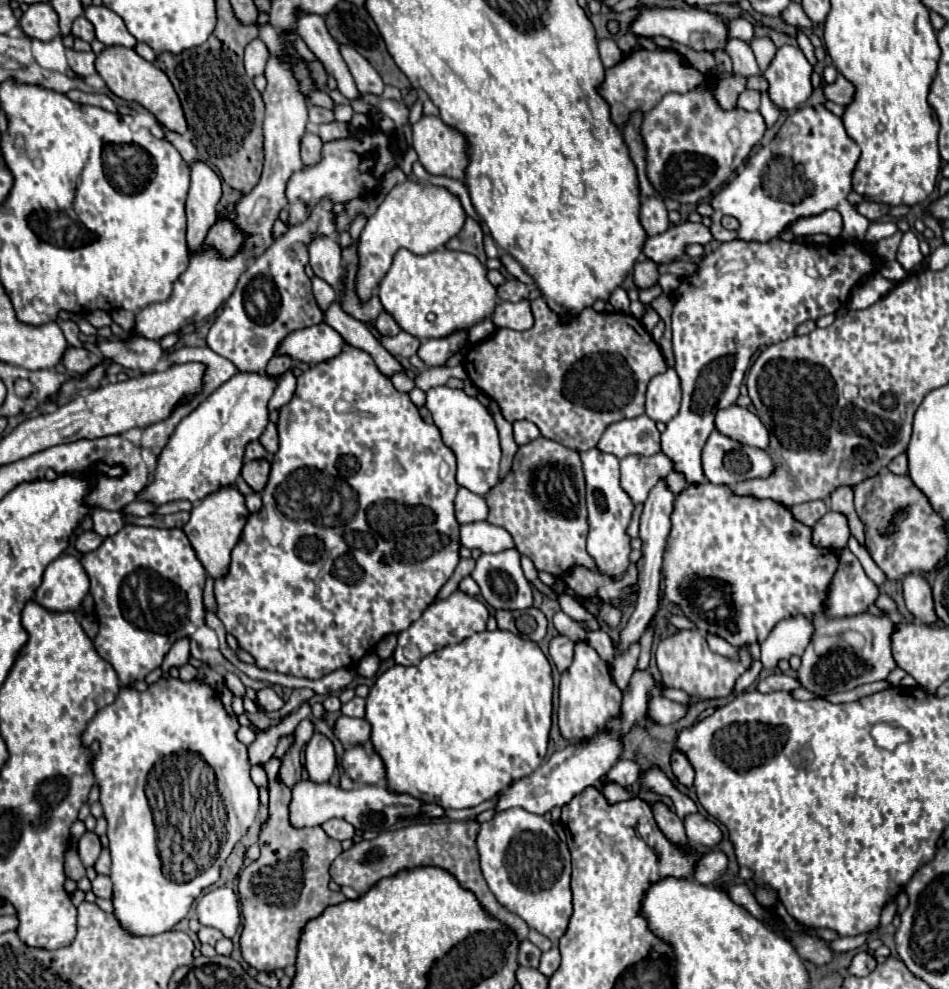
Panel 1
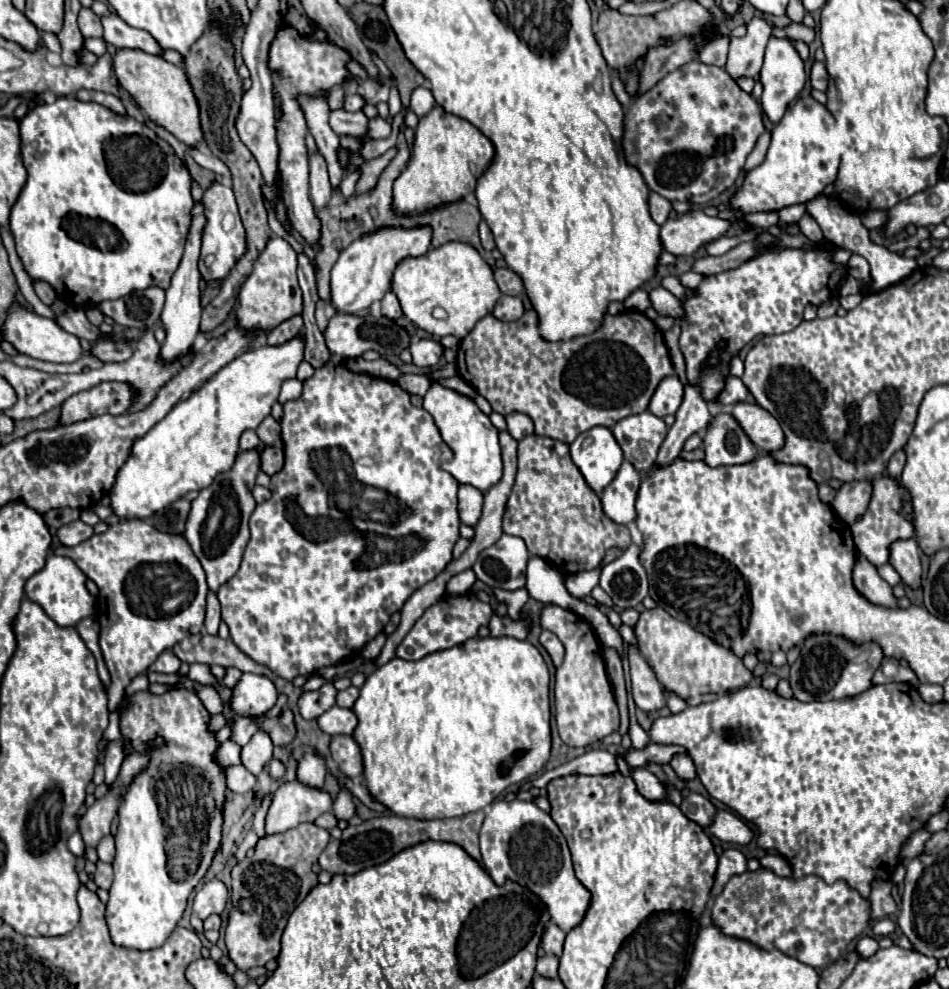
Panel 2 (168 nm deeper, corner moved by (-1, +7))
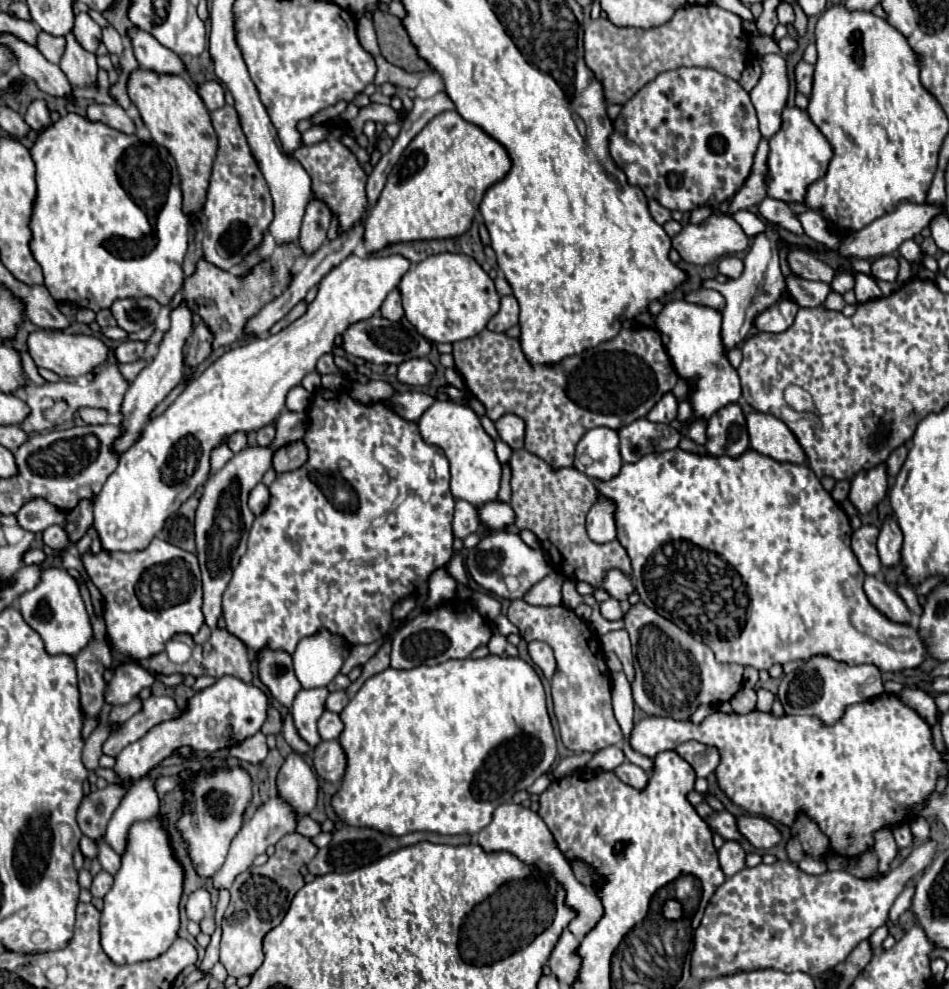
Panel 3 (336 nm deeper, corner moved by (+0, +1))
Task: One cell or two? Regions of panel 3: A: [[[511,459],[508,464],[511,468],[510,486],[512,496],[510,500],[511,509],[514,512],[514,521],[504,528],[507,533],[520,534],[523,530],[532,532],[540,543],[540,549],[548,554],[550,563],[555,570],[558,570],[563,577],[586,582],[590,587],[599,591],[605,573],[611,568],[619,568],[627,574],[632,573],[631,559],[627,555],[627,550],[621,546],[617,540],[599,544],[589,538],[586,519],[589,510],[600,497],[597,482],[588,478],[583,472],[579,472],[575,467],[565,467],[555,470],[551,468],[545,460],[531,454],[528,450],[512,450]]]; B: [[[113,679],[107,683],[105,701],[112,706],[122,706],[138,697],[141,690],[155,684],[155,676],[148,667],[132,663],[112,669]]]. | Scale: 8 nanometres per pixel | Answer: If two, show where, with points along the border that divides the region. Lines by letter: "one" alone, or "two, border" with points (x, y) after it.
A: one
B: one

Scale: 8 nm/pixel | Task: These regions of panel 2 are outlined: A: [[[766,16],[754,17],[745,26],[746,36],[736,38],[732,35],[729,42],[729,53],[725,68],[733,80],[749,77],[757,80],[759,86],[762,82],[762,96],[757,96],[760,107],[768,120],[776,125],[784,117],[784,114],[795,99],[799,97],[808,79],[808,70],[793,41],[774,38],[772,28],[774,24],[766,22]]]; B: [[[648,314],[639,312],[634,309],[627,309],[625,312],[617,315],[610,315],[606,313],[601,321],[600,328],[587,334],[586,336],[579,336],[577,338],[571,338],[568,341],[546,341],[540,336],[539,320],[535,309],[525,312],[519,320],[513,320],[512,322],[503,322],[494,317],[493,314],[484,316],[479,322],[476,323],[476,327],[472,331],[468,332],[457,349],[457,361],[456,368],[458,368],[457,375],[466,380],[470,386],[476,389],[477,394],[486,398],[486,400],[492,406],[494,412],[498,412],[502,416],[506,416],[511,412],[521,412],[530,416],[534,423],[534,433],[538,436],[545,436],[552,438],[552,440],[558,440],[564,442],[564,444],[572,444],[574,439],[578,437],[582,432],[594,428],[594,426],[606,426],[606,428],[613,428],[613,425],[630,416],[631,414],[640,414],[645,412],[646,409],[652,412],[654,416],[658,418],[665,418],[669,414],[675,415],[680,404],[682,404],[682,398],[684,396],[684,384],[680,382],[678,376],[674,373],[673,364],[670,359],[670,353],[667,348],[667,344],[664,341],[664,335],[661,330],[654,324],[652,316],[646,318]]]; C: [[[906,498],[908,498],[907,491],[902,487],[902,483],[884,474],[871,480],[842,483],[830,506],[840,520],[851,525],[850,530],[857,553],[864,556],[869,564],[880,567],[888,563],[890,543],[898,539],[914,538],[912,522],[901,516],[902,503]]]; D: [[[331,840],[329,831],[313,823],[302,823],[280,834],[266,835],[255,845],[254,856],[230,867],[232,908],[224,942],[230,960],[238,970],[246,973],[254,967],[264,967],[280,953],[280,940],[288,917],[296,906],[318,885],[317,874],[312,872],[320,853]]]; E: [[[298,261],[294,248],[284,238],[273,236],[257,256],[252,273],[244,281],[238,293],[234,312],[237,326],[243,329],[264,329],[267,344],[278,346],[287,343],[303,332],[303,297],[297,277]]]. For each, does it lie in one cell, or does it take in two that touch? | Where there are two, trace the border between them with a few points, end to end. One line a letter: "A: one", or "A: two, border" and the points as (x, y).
A: two, border (772, 36), (766, 42), (757, 80)
B: two, border (674, 375), (667, 375), (657, 384), (649, 399), (647, 408)
C: two, border (871, 480), (872, 489), (869, 504), (863, 513), (850, 524)
D: one
E: two, border (300, 315), (295, 314), (285, 319), (267, 333)

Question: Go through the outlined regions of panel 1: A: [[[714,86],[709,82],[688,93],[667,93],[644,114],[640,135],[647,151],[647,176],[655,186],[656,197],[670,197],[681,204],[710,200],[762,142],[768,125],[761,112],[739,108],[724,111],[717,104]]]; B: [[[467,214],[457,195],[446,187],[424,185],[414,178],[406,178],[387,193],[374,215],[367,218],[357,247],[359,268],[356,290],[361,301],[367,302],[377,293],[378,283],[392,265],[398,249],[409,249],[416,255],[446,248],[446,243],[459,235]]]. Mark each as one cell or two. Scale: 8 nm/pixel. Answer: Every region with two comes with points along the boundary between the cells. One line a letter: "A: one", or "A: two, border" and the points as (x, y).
A: one
B: one

